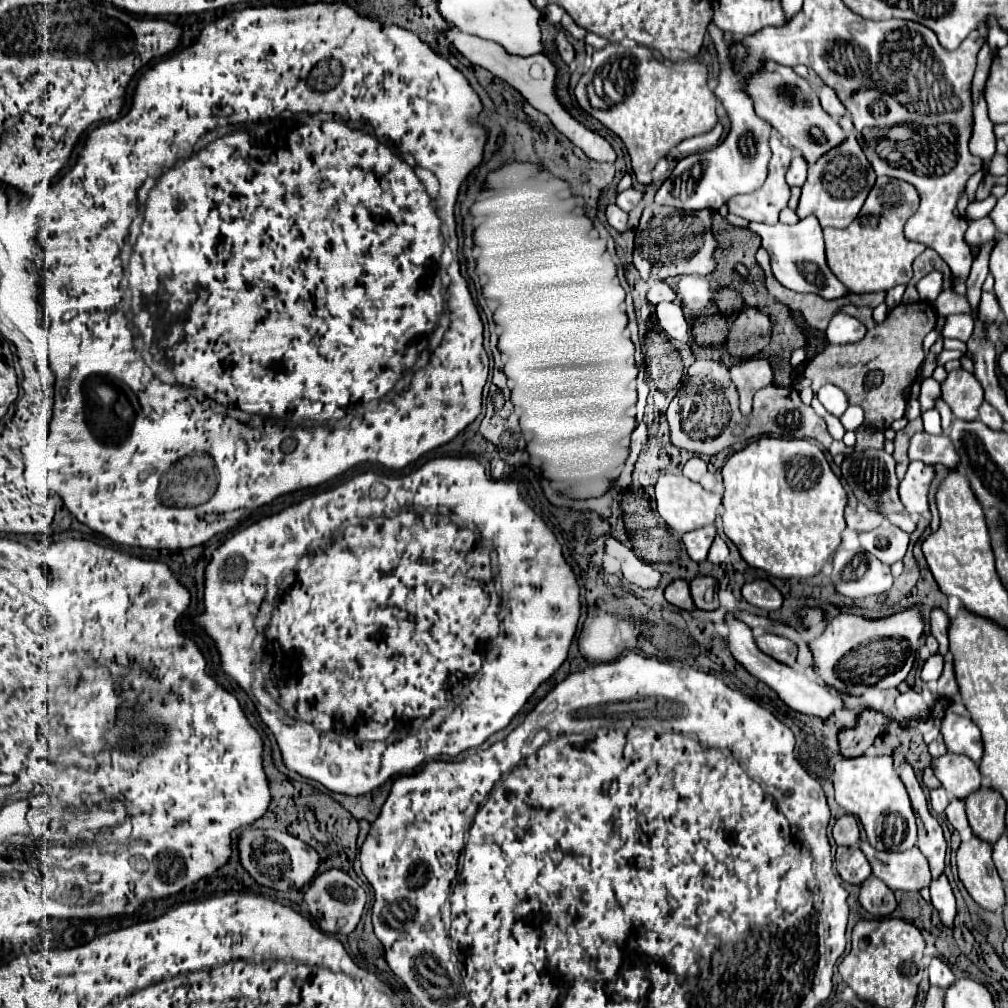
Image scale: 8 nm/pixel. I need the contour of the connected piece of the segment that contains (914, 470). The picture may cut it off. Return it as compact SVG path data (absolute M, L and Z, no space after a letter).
M910 461L904 479L900 481L900 499L908 513L928 511L928 485L934 477L934 469L924 463Z

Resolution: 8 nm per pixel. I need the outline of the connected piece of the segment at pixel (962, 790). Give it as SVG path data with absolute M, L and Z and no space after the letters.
M946 753L932 761L932 769L942 787L954 799L966 799L966 795L982 787L982 775L978 771L978 765L964 755Z

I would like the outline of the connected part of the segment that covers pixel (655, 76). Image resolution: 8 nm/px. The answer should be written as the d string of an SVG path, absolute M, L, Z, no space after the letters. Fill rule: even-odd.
M608 43L604 49L594 51L590 69L580 77L574 89L576 101L588 115L598 119L624 141L632 159L634 177L642 185L652 183L650 171L674 145L688 137L708 133L718 121L716 97L706 85L708 71L698 61L662 63L654 59L652 51L642 45ZM600 67L608 69L602 79L602 107L594 107L588 97L588 85L592 85L592 73L596 73Z

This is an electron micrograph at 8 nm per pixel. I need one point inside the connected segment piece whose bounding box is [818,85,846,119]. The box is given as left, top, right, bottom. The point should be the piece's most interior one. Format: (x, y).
(828, 98)

